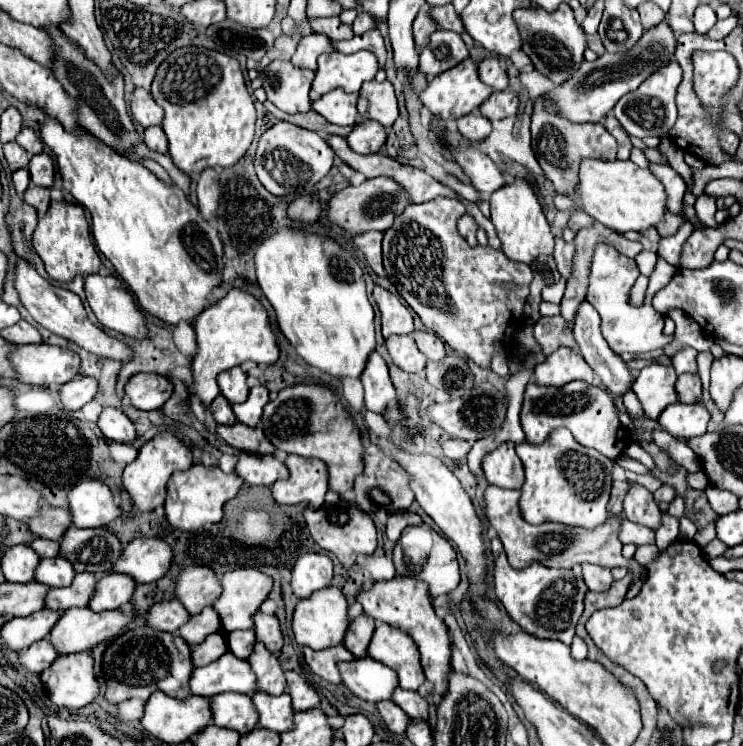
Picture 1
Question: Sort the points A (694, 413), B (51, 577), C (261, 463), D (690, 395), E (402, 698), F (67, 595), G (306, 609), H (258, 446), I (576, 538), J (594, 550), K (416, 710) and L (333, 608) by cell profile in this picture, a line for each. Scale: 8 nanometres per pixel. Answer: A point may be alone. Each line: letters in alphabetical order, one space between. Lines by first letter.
A
B
C
D
E K
F
G L
H
I J

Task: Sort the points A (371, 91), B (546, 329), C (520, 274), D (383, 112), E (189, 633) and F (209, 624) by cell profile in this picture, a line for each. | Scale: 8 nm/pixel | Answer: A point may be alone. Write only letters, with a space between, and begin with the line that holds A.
A D
B
C
E F

